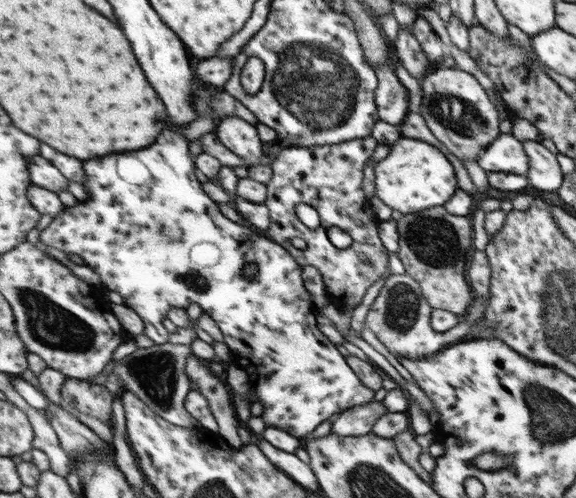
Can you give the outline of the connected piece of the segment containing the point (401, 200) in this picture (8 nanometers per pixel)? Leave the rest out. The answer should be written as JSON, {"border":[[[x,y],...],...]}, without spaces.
{"border":[[[400,137],[389,150],[386,158],[375,164],[376,195],[403,215],[441,206],[455,194],[458,189],[455,168],[447,156],[437,147],[411,137]]]}

